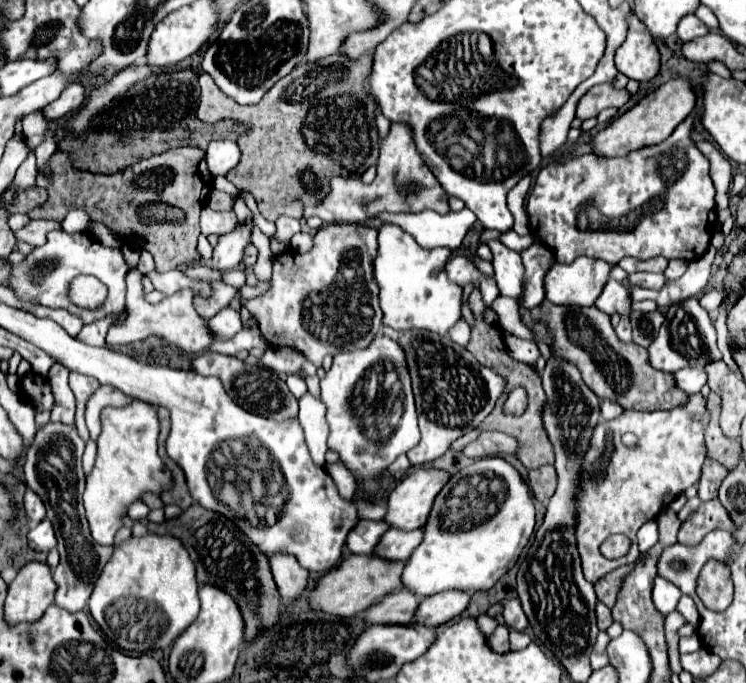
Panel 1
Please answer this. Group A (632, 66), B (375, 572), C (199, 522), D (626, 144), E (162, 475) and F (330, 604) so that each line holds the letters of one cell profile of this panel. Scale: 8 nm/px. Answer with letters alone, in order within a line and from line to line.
A
B F
C
D
E

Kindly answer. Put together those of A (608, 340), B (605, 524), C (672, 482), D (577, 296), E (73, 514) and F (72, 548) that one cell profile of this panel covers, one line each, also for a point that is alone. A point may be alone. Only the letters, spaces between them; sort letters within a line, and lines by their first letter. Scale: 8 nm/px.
A
B C
D
E F

